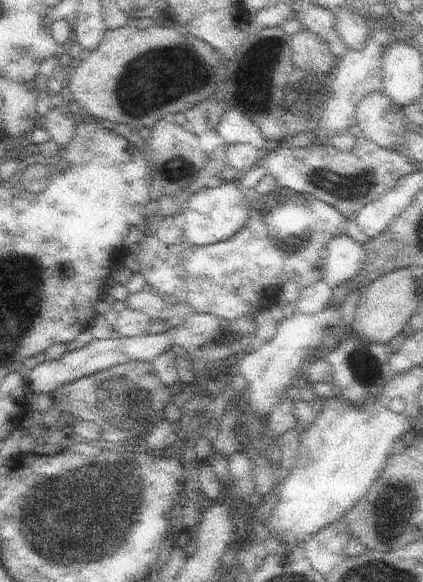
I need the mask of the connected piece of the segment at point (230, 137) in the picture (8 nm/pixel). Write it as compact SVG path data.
M225 110L219 126L215 126L215 132L227 142L227 144L251 144L257 150L265 150L265 154L277 152L281 146L277 142L269 142L265 134L249 122L241 112L237 110Z

